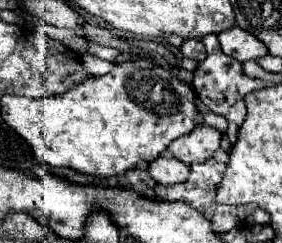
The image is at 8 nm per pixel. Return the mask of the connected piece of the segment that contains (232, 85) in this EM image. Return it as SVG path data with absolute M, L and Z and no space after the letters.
M207 34L203 36L201 40L207 48L207 58L199 64L199 68L195 70L195 78L193 78L193 86L195 86L195 92L199 96L199 100L215 114L219 116L225 116L227 120L235 122L237 126L241 126L241 120L245 118L245 104L243 104L243 96L257 90L257 88L263 88L263 80L259 78L249 78L243 74L241 70L241 62L239 60L233 60L231 56L225 56L225 52L221 52L221 46L217 42L217 36L215 34Z

